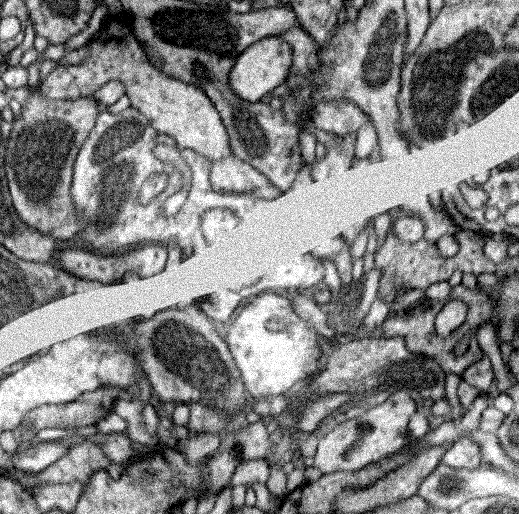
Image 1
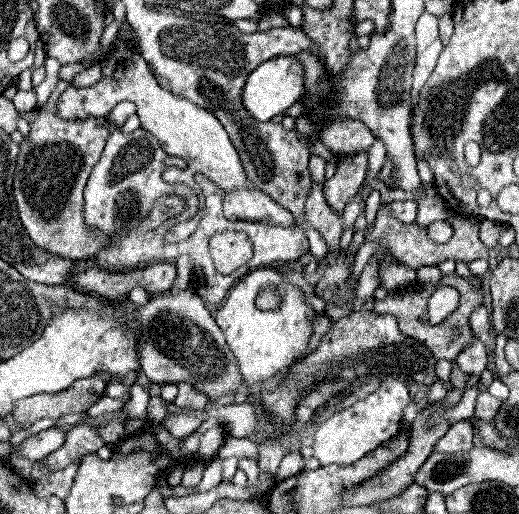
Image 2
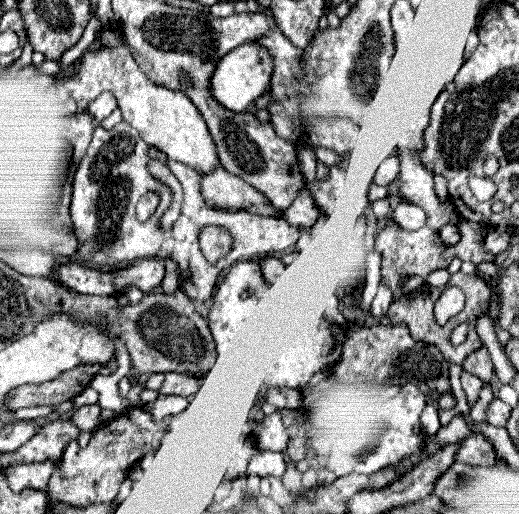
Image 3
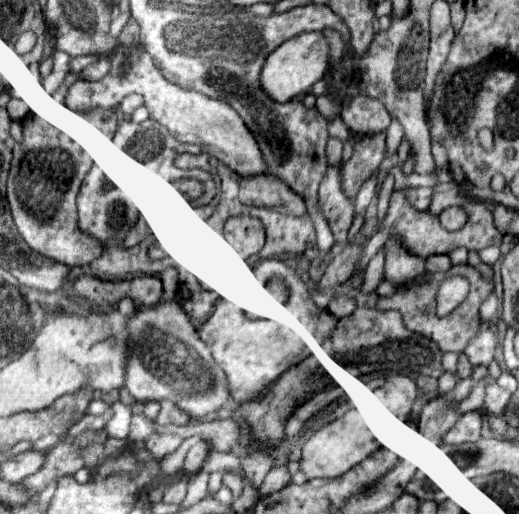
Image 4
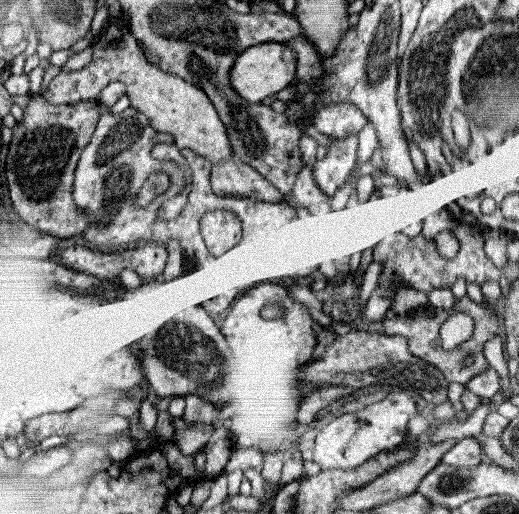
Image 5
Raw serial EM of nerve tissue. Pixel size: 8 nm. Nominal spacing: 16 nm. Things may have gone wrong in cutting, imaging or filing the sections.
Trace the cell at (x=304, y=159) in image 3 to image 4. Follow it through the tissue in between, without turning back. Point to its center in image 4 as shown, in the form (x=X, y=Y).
(x=335, y=149)

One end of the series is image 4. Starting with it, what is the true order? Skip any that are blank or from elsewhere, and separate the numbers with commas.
4, 2, 5, 1, 3

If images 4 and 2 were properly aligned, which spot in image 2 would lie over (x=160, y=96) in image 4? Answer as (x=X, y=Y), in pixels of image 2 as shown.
(x=152, y=104)

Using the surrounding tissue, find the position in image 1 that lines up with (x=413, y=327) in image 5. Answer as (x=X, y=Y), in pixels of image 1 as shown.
(x=411, y=322)

